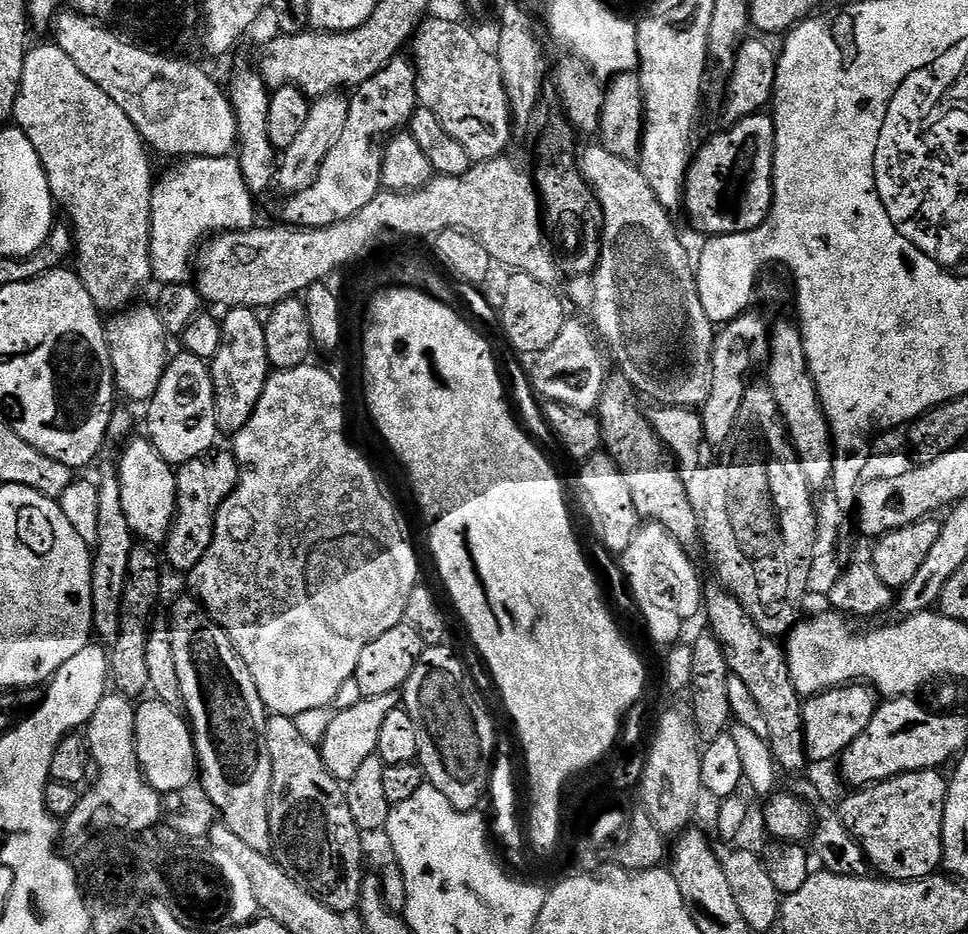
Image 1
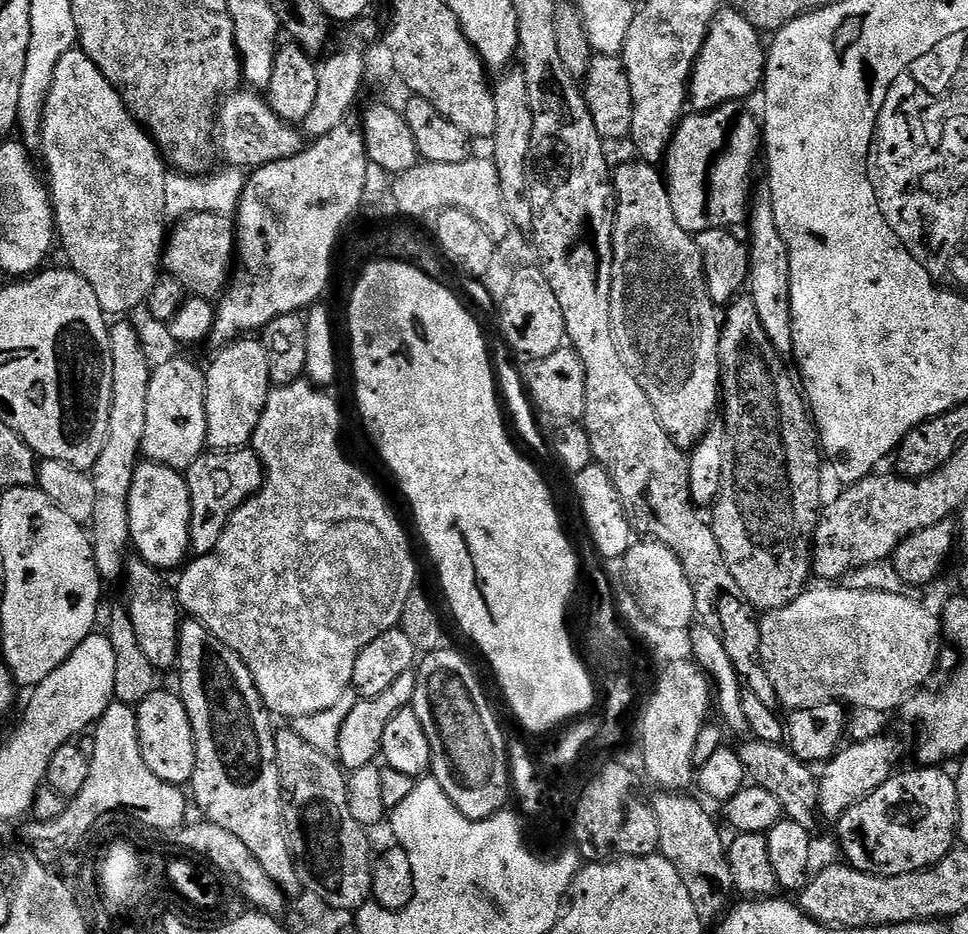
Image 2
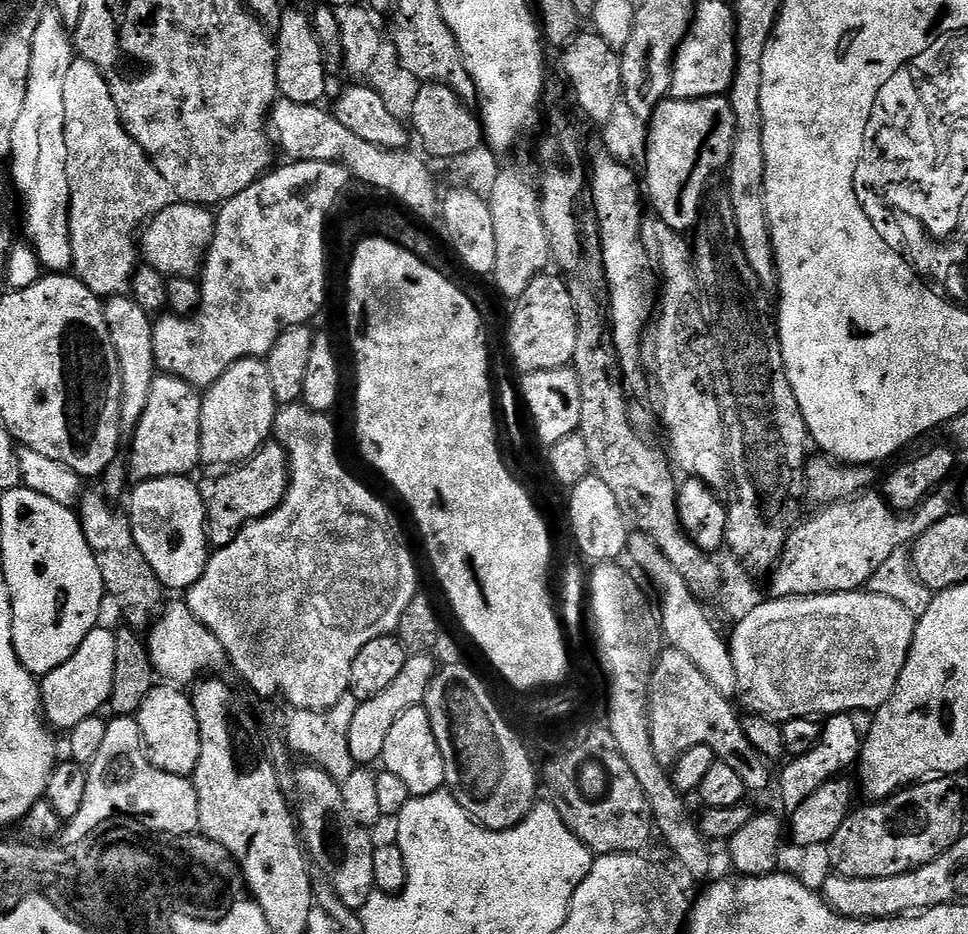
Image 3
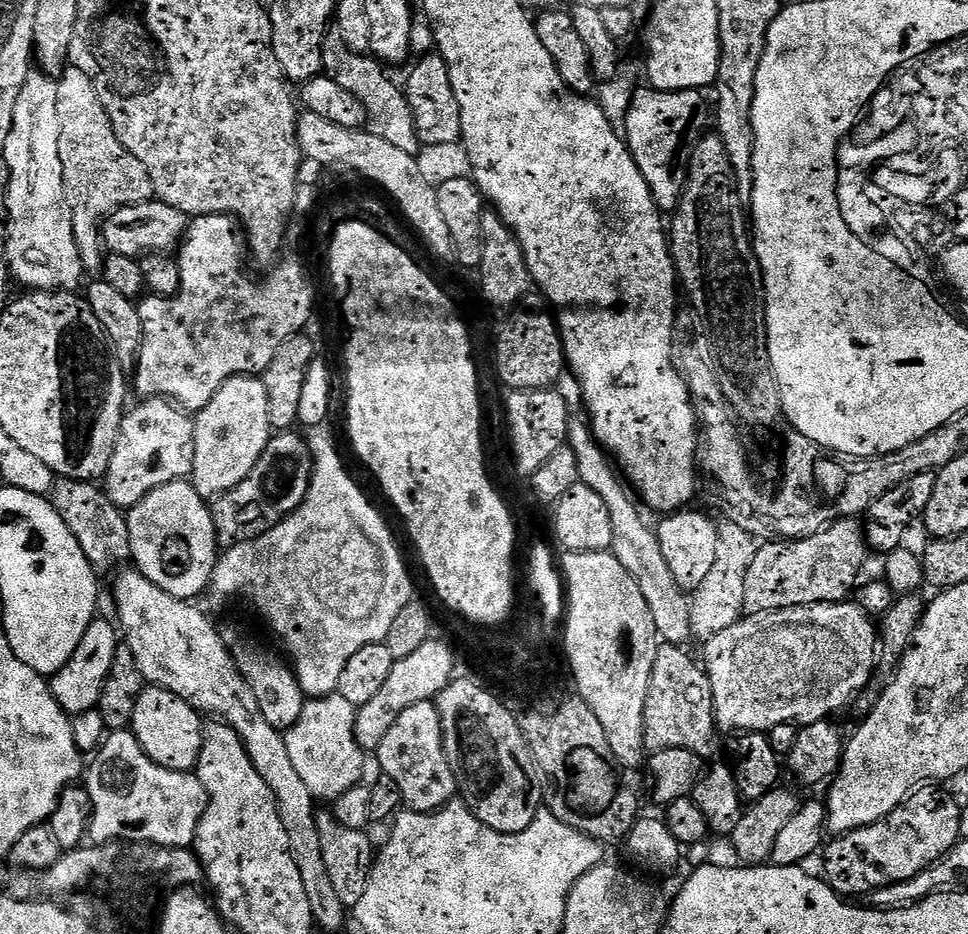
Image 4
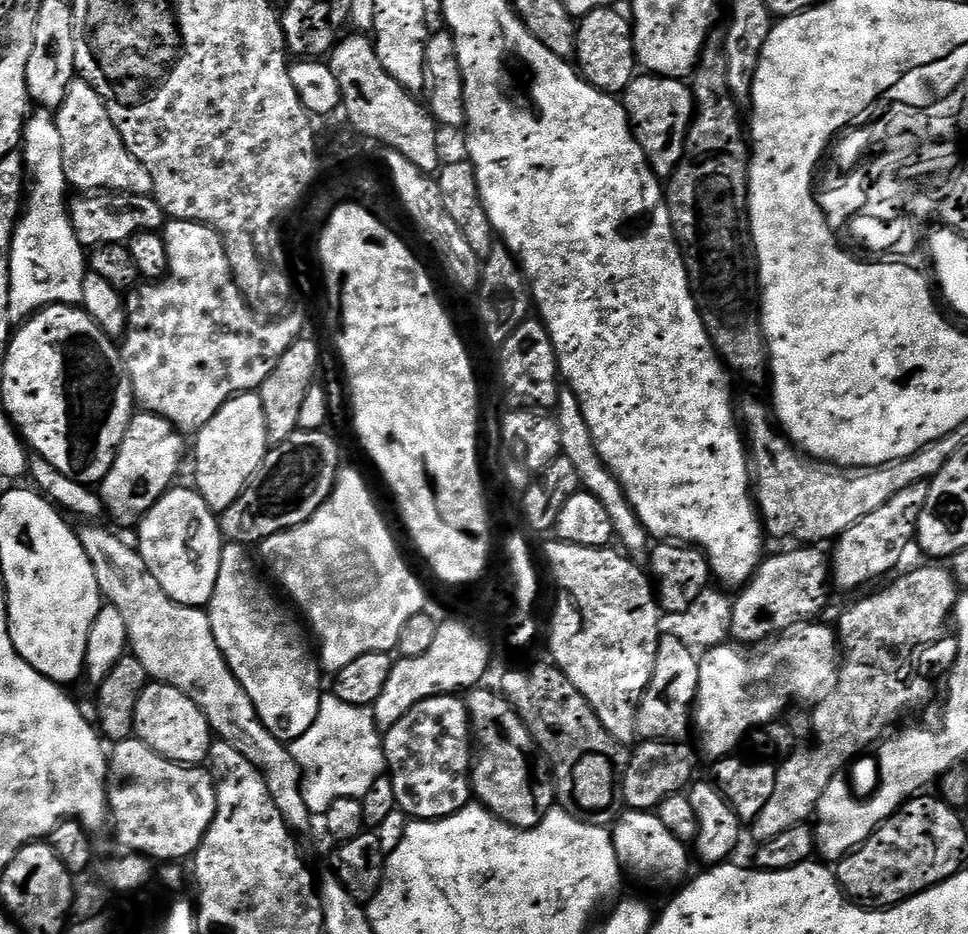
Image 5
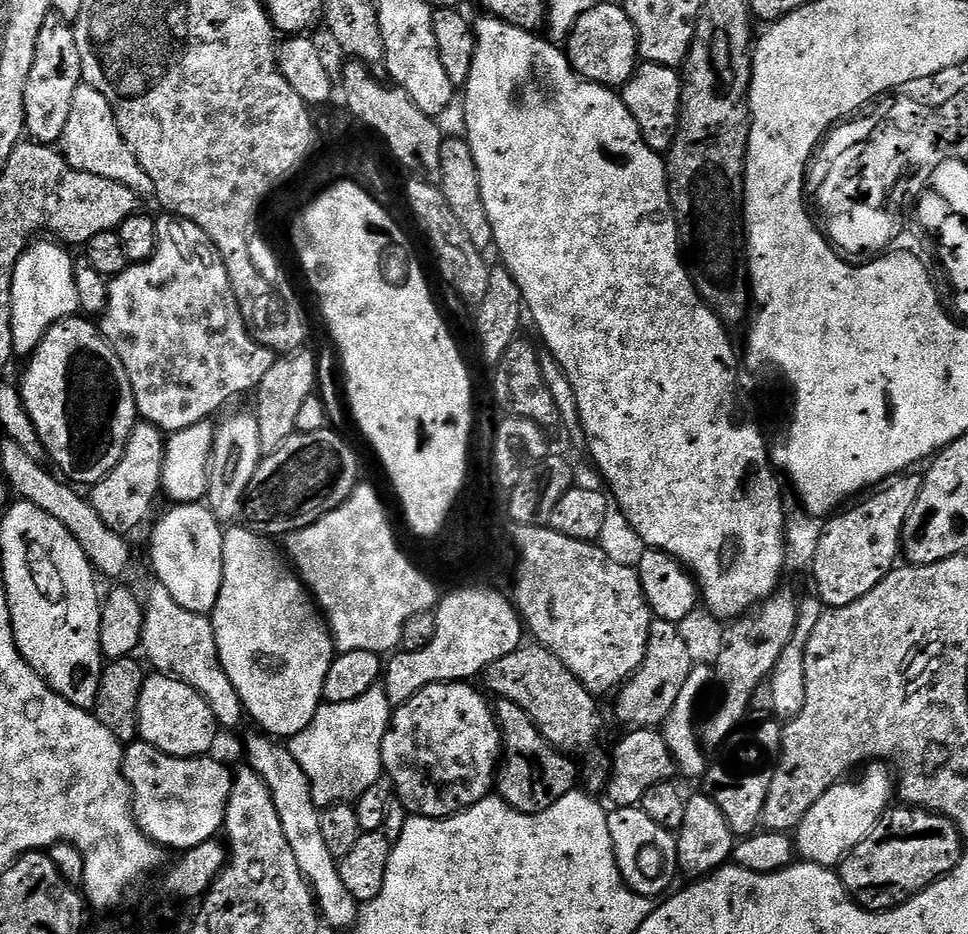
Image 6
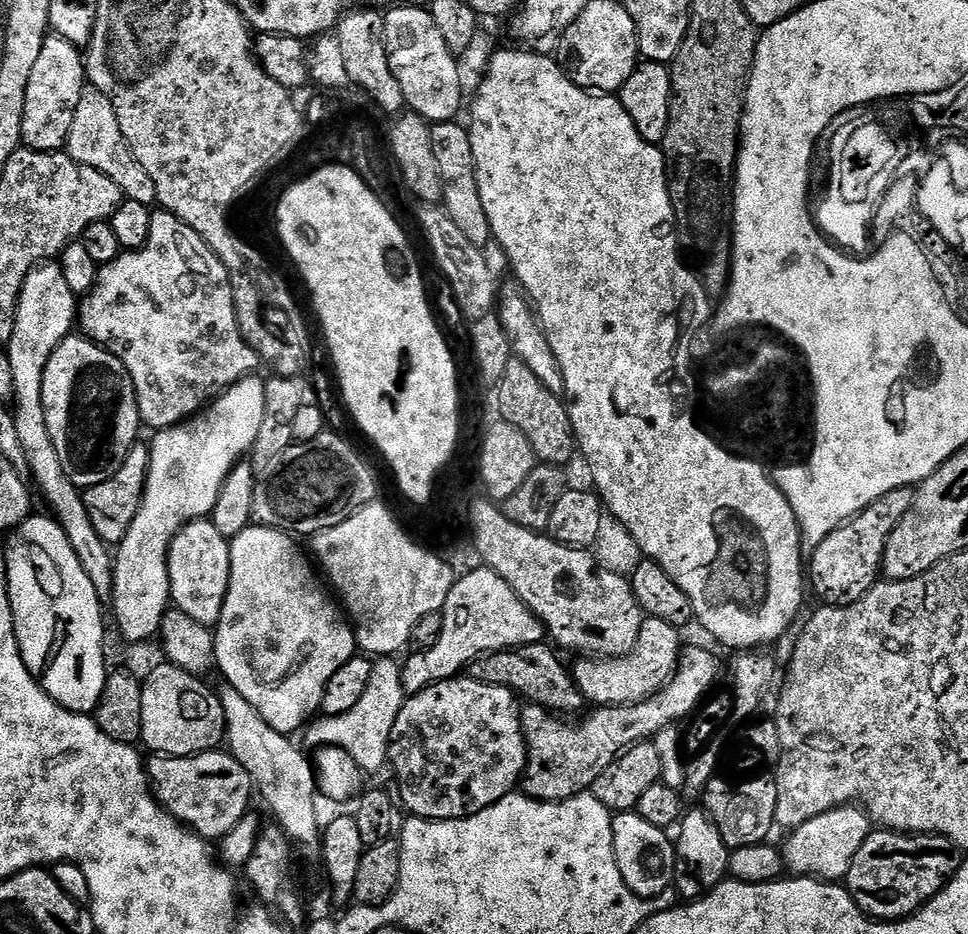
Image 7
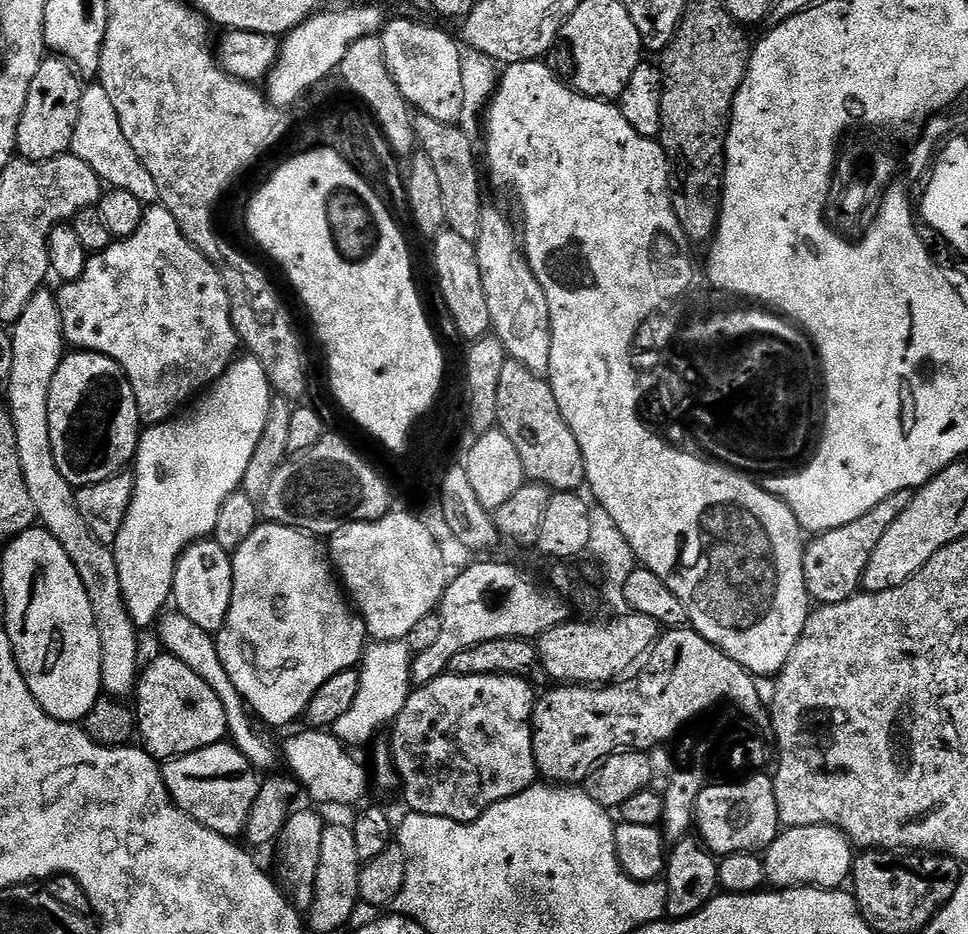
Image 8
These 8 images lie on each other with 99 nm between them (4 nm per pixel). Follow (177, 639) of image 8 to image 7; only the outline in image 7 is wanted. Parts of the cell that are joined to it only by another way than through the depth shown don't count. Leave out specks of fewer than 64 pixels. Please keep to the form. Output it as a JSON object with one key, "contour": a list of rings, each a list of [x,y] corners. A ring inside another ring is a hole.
{"contour":[[[227,682],[221,683],[218,688],[222,714],[224,715],[224,735],[226,737],[227,751],[246,770],[246,774],[252,779],[252,787],[262,799],[268,803],[272,811],[275,823],[283,830],[293,845],[304,847],[304,852],[314,858],[320,856],[320,842],[322,839],[321,821],[316,821],[316,800],[318,801],[317,779],[313,771],[313,765],[308,758],[296,749],[295,739],[289,738],[285,733],[274,730],[234,690]]]}

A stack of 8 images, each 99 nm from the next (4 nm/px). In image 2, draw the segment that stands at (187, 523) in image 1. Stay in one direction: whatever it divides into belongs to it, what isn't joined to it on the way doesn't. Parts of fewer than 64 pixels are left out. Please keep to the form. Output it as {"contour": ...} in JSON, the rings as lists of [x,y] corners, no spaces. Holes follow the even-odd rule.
{"contour":[[[251,447],[240,448],[236,452],[205,451],[186,469],[186,479],[190,490],[190,548],[196,556],[205,556],[218,546],[231,516],[242,505],[259,492],[264,484],[264,463]]]}

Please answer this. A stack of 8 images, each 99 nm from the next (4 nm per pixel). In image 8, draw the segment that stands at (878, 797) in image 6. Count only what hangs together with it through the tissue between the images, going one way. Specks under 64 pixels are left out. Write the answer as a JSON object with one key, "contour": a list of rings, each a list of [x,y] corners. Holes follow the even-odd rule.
{"contour":[[[798,826],[784,828],[763,853],[766,878],[773,889],[781,888],[830,888],[839,889],[840,884],[852,874],[854,845],[848,835],[839,828],[822,826]]]}

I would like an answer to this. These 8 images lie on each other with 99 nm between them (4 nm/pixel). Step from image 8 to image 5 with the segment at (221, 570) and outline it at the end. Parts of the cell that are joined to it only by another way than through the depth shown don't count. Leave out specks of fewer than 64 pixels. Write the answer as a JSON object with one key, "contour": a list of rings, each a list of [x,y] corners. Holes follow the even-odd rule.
{"contour":[[[169,488],[166,495],[140,519],[138,551],[154,578],[158,578],[162,590],[166,590],[174,602],[207,606],[218,582],[226,541],[220,534],[217,513],[209,508],[199,492],[188,488]]]}

